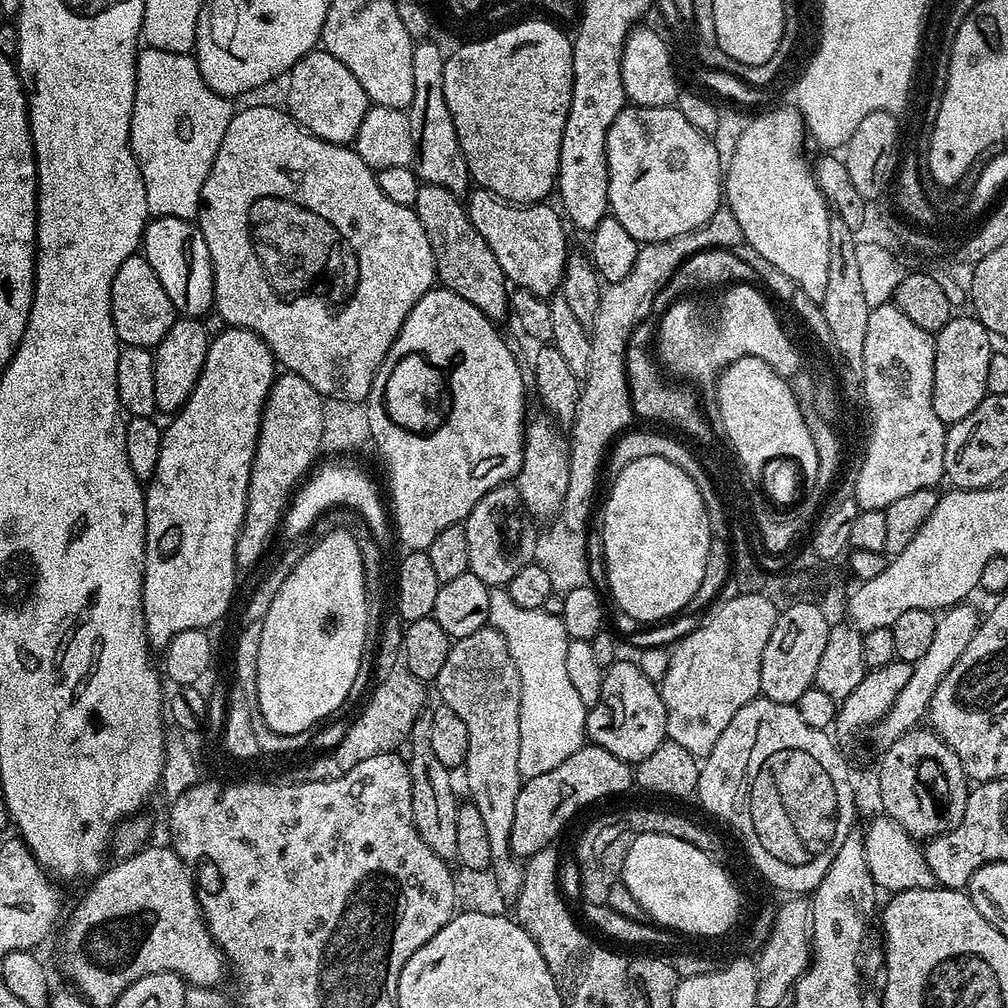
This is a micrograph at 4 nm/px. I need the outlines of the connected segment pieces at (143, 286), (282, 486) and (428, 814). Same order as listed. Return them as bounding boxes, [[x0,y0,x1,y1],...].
[[112,254,177,349],[236,374,323,569],[408,688,459,861]]

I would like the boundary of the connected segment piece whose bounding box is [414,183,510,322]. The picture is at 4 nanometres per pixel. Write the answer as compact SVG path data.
M421 183L414 207L422 230L426 230L426 238L430 238L430 250L434 250L437 281L458 294L458 298L466 298L466 302L482 310L486 319L500 322L504 315L507 317L510 312L509 281L502 266L498 266L498 258L494 258L494 250L486 246L486 238L474 230L474 222L470 222L461 197L437 184Z

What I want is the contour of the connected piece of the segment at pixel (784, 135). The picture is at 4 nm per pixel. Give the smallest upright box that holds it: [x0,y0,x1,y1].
[722,107,830,302]

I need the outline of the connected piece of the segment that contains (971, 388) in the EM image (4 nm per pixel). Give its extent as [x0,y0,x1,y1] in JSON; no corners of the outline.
[934,315,994,426]

